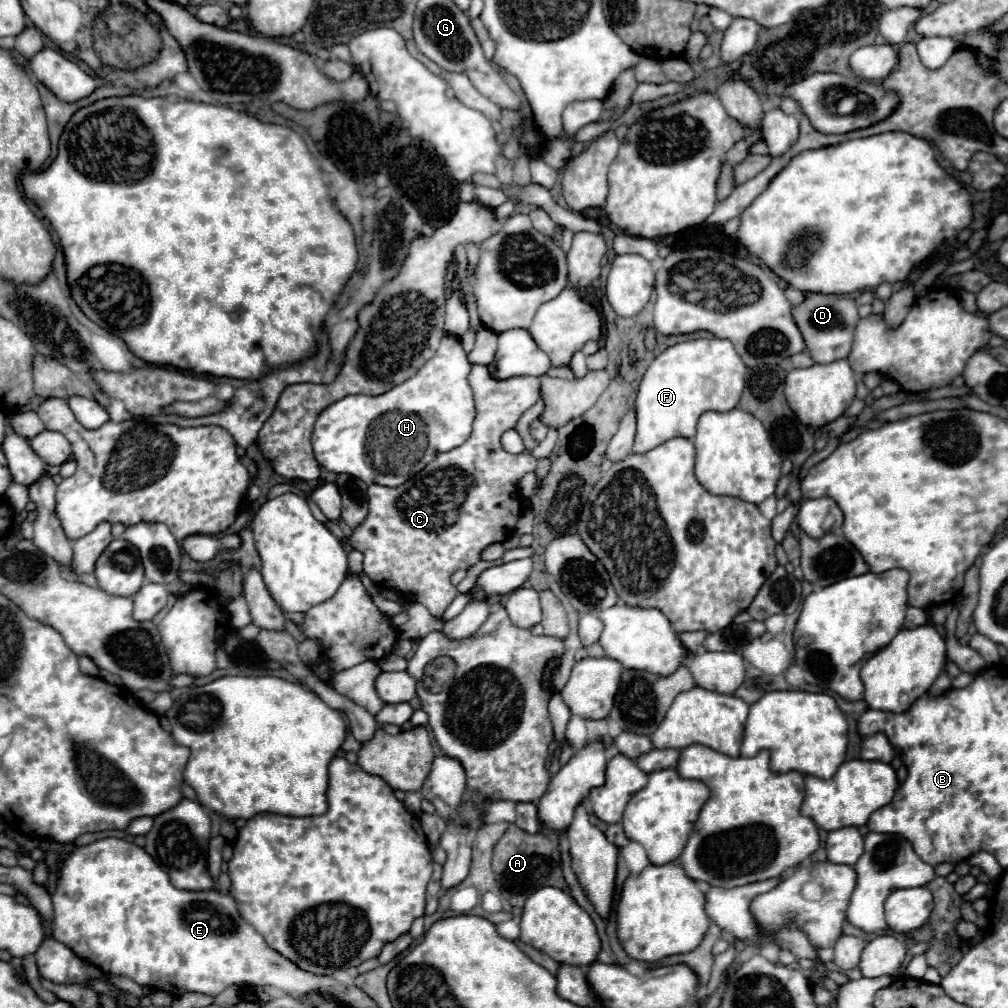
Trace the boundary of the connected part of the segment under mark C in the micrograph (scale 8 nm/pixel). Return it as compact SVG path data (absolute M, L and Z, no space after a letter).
M472 366L470 386L476 400L476 420L472 436L458 448L438 454L424 470L402 486L388 488L380 484L368 486L368 516L348 538L350 546L362 550L364 554L364 574L382 588L398 590L408 600L424 604L432 616L442 616L458 591L449 581L458 568L470 568L480 560L480 552L494 544L504 542L514 530L522 504L516 492L510 492L518 486L518 480L536 468L534 456L514 456L502 450L500 436L514 428L518 418L532 408L540 398L540 380L534 376L520 376L508 380L496 380L490 376L488 366Z

